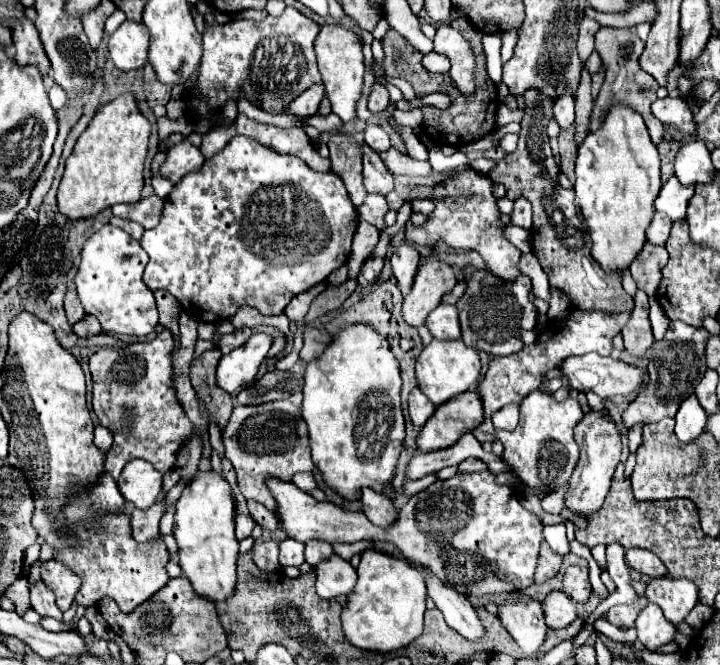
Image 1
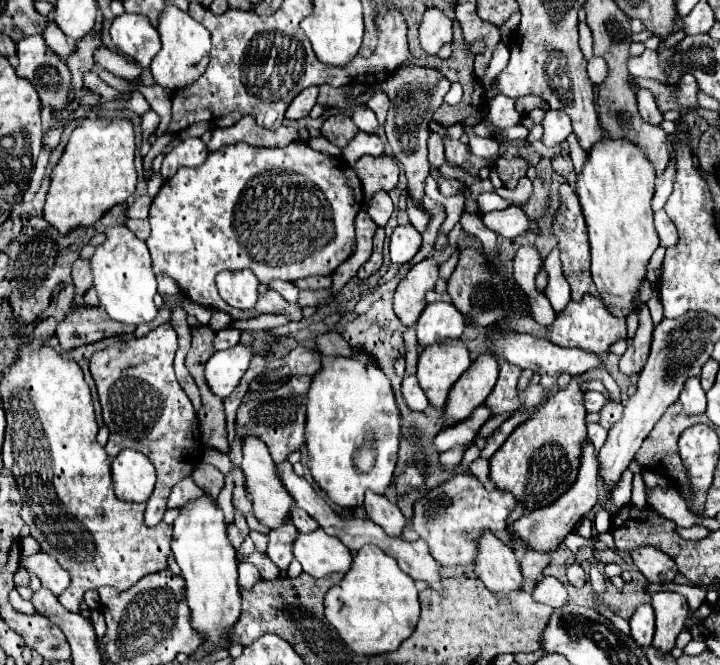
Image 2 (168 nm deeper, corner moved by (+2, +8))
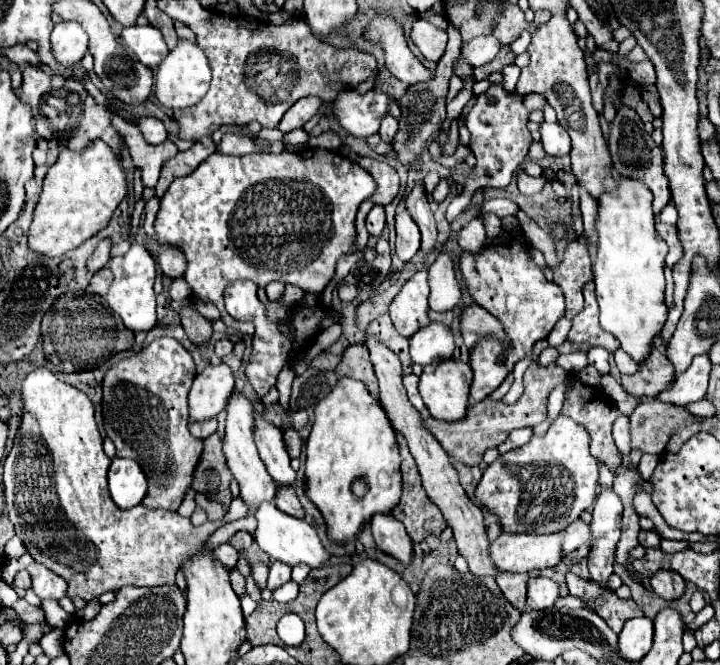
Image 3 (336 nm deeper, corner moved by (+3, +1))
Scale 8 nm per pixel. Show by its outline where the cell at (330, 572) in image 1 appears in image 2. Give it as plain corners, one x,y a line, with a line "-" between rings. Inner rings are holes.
321,528
311,534
299,534
293,554
301,562
303,570
313,578
347,574
353,562
351,552
337,538
327,536

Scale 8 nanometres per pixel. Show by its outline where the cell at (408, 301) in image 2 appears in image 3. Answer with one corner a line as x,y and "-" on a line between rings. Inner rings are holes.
426,269
416,271
390,303
392,323
396,331
404,337
412,337
420,327
426,327
430,323
428,319
430,289
426,281
426,273
428,273

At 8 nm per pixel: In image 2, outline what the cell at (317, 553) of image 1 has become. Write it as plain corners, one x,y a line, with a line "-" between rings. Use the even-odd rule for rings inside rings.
297,508
297,512
293,512
293,524
297,526
299,532
305,532
305,534
315,532
319,528
319,524
305,510
301,510
301,508

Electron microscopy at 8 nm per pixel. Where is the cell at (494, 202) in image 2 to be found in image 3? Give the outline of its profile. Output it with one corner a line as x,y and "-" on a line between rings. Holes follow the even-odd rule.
520,210
516,217
528,244
532,248
540,250
545,257
548,267
554,269
559,264
559,259
556,254
553,238
523,211

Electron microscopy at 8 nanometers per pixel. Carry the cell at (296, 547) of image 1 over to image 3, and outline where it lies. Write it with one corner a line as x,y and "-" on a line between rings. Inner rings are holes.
276,561
272,567
270,567
270,577
268,577
268,589
274,591
278,589
280,585
288,583
290,581
290,567
286,563
280,563

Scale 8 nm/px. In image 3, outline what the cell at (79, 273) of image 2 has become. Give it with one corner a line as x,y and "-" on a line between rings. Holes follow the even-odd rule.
106,237
106,239
102,239
102,241
98,243
98,247
94,249
92,257
88,259
88,271
90,271
90,275
96,273
98,269
106,267
106,263
108,263
108,259
110,259
110,247
112,247
112,239
110,239
110,237

